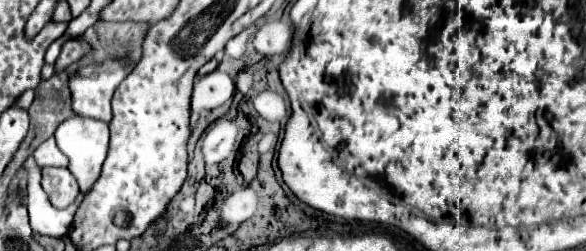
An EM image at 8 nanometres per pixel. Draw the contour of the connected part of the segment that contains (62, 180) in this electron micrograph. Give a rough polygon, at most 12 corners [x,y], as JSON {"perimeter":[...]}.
{"perimeter":[[45,166],[41,186],[55,208],[79,194],[67,168]]}

